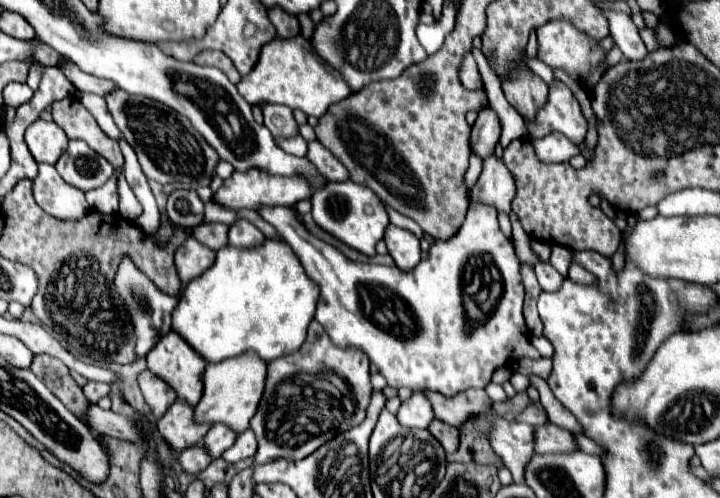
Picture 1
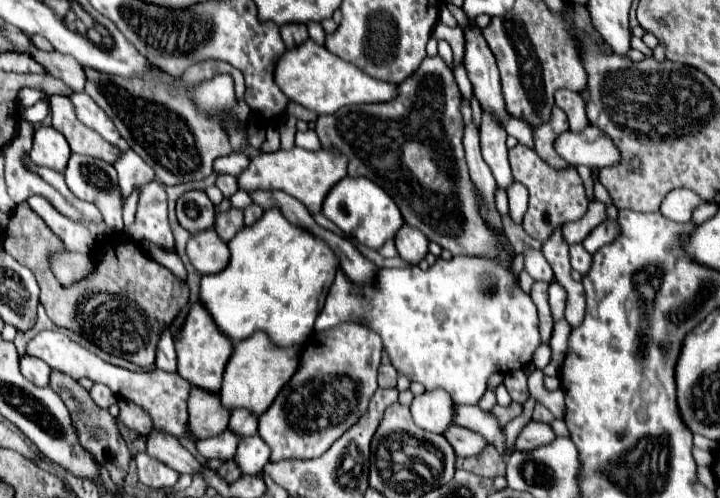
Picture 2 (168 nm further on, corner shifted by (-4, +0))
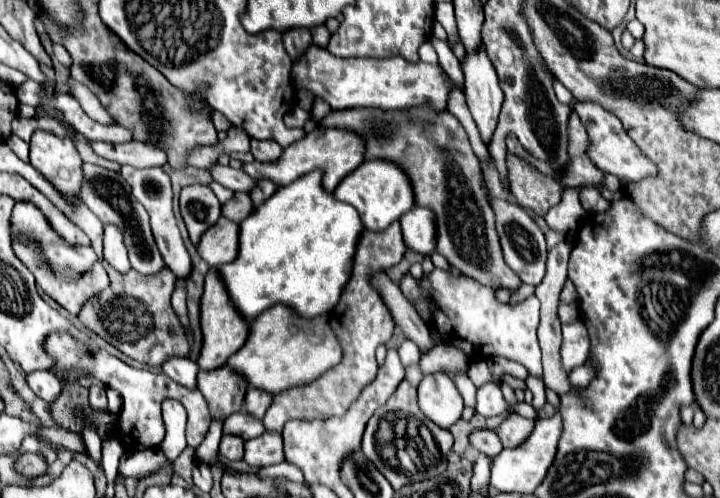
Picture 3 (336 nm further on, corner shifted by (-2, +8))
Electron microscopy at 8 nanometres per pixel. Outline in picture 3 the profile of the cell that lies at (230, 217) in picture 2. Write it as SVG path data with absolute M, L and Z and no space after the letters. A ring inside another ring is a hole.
M234 193L234 197L222 205L222 217L234 223L240 223L242 219L246 219L250 211L252 211L252 203L248 199L248 193Z

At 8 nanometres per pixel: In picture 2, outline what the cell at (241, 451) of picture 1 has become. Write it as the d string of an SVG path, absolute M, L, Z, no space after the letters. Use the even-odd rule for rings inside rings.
M258 435L242 437L234 461L240 465L244 475L258 475L270 461L270 447Z

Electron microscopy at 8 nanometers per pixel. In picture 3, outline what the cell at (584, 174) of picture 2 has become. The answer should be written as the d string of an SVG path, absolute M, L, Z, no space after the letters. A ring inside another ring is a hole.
M584 189L580 195L580 203L588 213L602 213L610 207L610 203L600 195L598 189Z

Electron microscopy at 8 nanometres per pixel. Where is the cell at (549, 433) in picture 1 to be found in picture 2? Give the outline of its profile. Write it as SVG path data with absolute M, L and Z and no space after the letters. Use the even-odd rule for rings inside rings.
M530 421L518 435L514 449L518 451L532 451L540 445L546 445L554 439L554 431L550 429L550 425L546 423L538 423L538 421Z

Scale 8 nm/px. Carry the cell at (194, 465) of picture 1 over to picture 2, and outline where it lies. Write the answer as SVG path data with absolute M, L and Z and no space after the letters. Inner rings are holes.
M226 429L222 435L218 437L210 437L210 439L202 439L196 443L196 449L200 451L200 455L204 459L222 459L228 461L236 455L236 447L238 447L238 435L230 429Z

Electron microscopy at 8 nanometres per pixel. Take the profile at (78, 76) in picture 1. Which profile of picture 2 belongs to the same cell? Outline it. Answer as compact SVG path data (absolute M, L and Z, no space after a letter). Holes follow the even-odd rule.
M30 47L26 53L30 53L32 59L46 69L48 75L54 75L56 79L64 81L74 91L82 91L84 89L86 75L84 75L82 65L78 65L76 59L70 59L68 55L62 55L58 51L46 53L46 51L40 51L38 47Z

